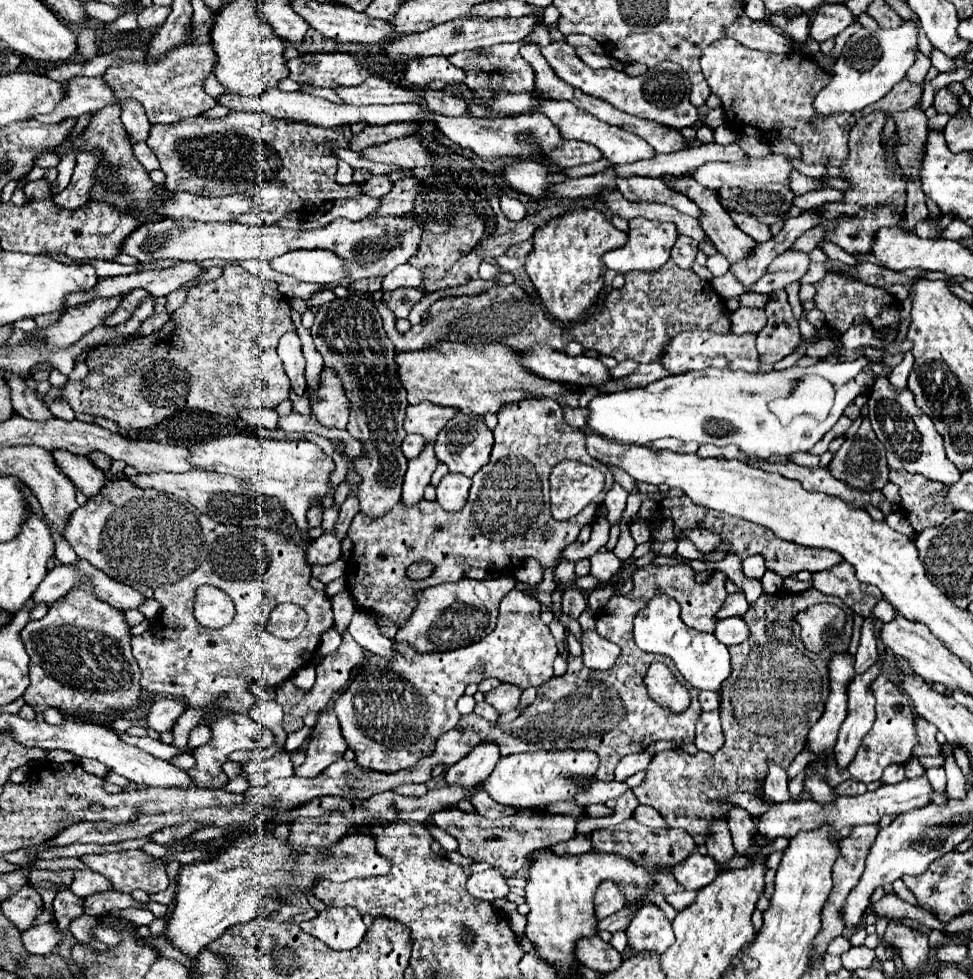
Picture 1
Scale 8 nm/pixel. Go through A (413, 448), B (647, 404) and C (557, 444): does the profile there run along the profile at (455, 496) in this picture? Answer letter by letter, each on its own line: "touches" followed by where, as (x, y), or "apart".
A: apart
B: apart
C: touches (461, 506)

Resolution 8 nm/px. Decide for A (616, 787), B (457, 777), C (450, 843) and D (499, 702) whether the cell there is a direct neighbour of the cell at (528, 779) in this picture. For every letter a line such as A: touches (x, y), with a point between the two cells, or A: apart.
A: touches (584, 789)
B: touches (493, 769)
C: apart
D: apart

